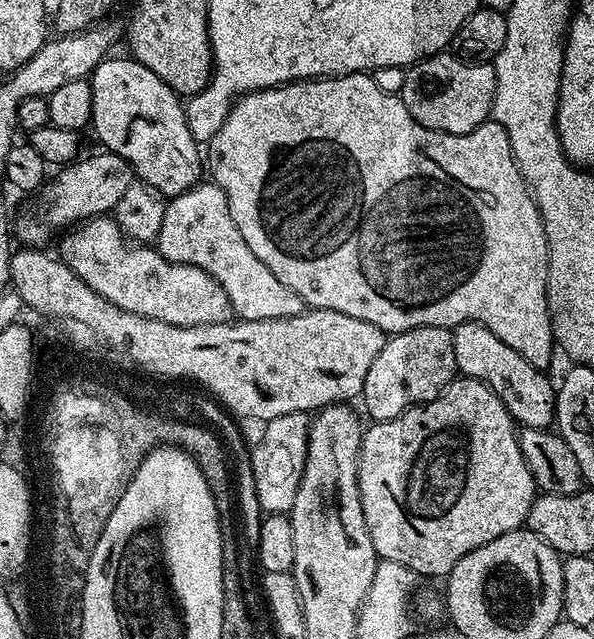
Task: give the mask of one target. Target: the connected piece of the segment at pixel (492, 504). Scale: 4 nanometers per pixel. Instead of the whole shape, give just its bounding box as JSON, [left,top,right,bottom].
[358,377,536,577]

